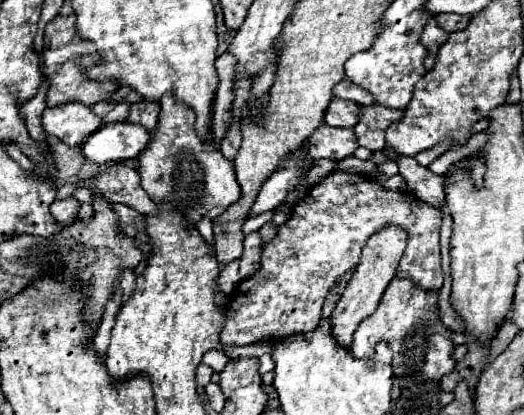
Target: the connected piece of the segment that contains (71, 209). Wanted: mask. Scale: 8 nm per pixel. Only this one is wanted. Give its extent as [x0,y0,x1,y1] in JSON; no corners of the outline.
[51,196,81,226]

